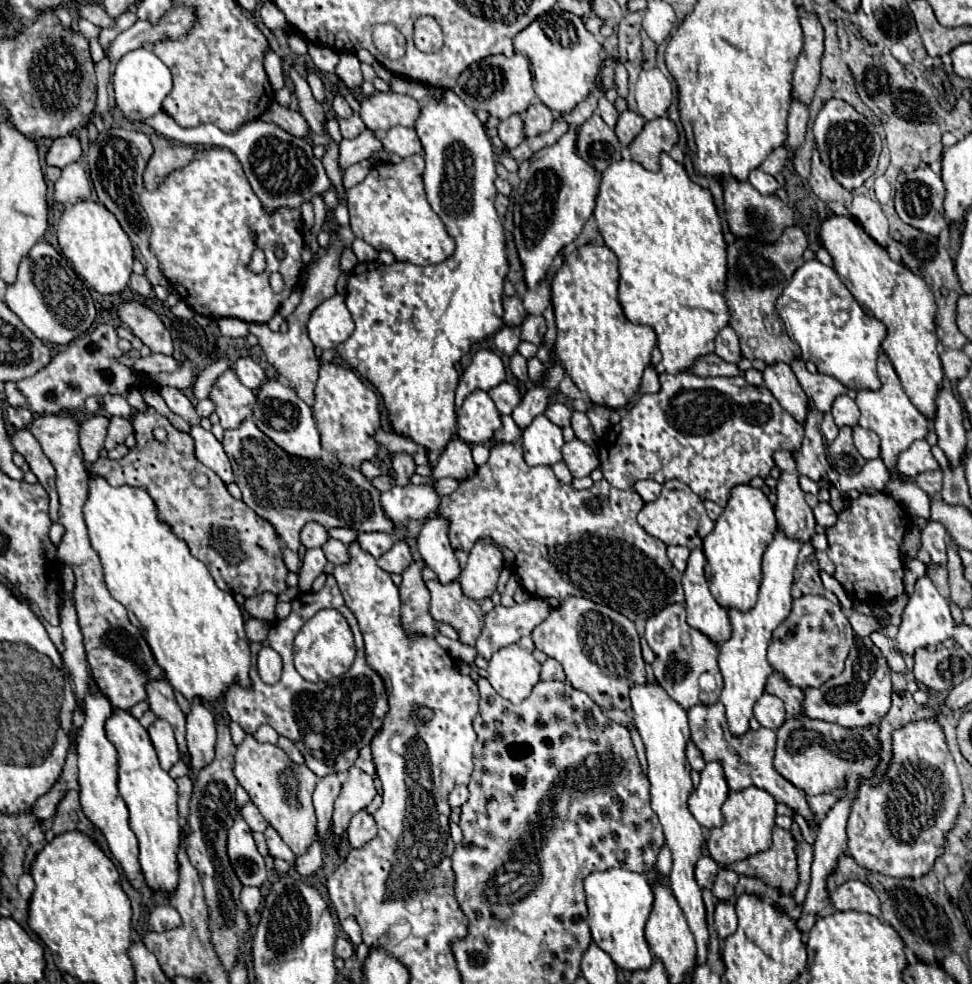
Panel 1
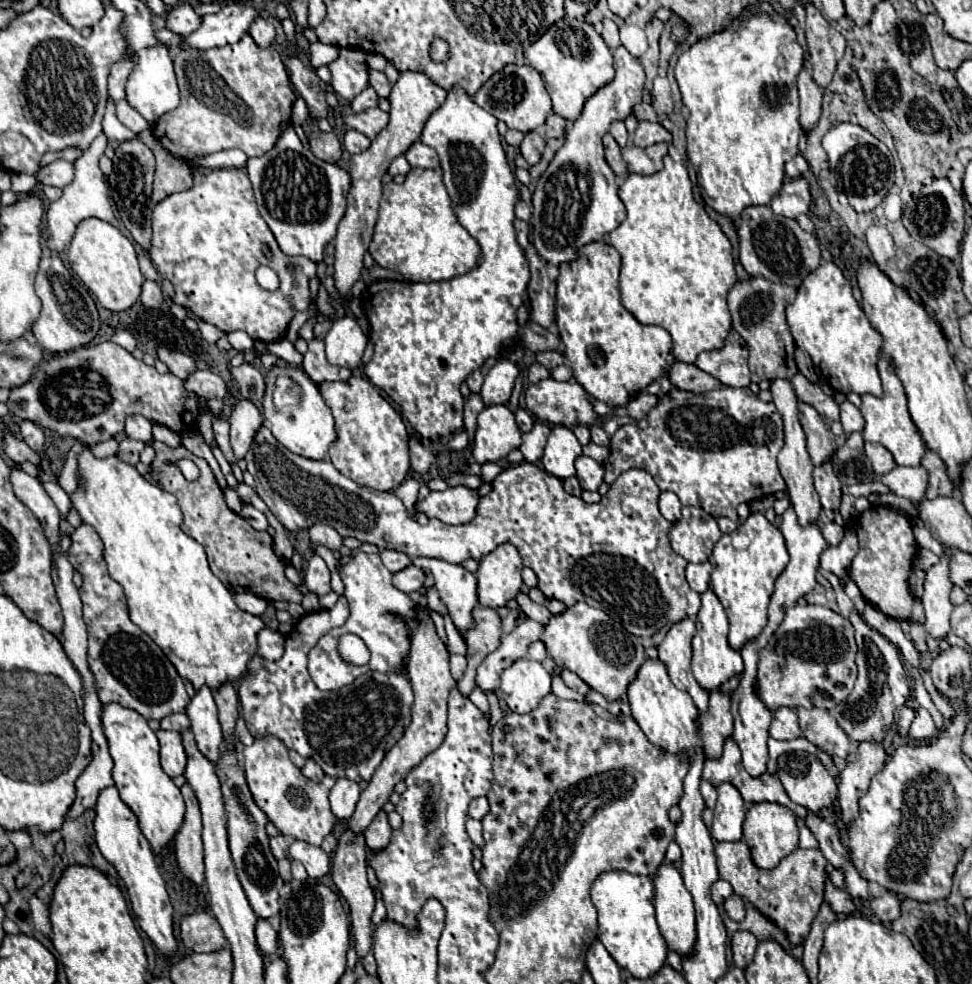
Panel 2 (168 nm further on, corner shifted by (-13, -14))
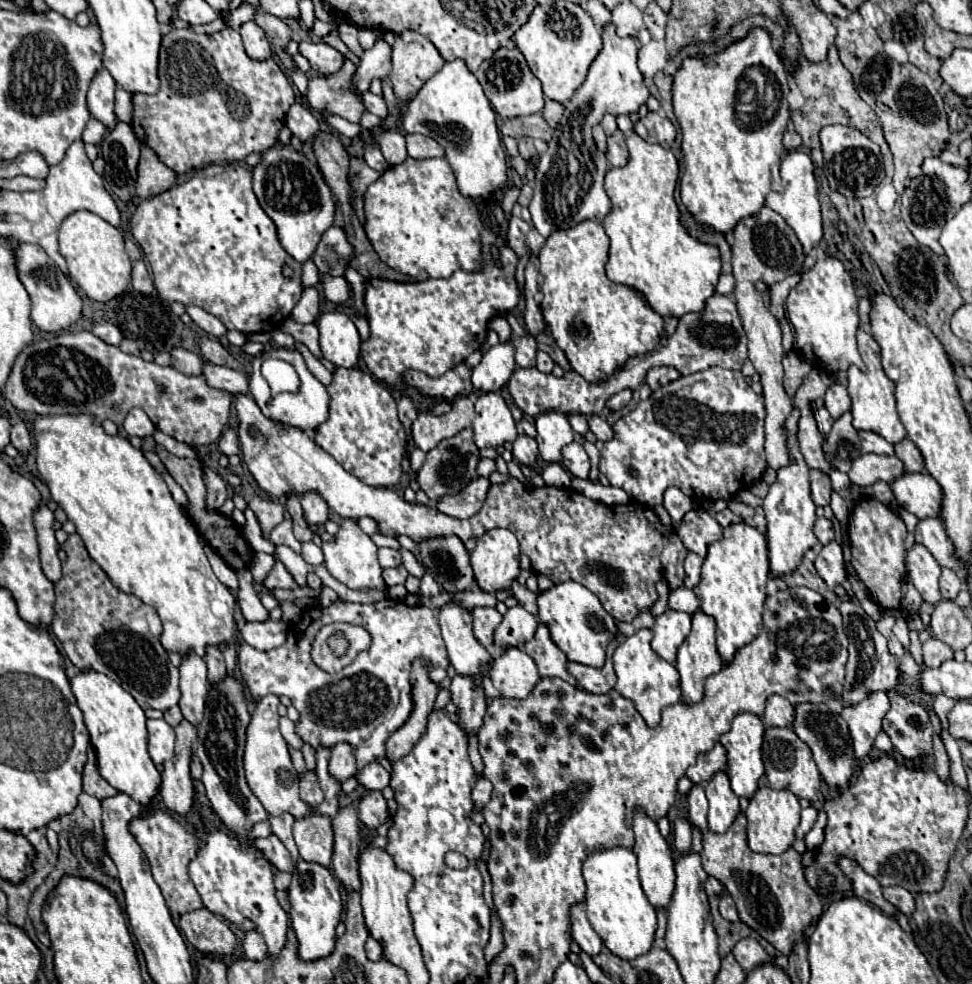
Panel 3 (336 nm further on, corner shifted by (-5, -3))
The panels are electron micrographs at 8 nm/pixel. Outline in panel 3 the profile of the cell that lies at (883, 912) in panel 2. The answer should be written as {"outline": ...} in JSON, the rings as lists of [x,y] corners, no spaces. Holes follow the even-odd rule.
{"outline":[[[884,887],[884,897],[892,905],[896,905],[904,915],[910,917],[914,913],[914,897],[904,887]]]}

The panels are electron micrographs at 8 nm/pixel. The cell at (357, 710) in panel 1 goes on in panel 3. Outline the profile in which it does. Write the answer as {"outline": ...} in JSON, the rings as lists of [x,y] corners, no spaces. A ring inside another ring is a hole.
{"outline":[[[338,599],[330,607],[314,607],[316,609],[302,611],[300,621],[290,625],[288,639],[282,647],[258,651],[242,643],[238,651],[240,675],[254,701],[268,693],[290,697],[292,705],[300,711],[296,733],[302,741],[310,743],[314,749],[320,745],[334,747],[340,741],[348,741],[354,747],[356,761],[360,763],[358,769],[362,769],[366,765],[364,761],[370,763],[374,759],[384,759],[386,739],[408,721],[410,711],[414,709],[410,683],[412,663],[422,657],[428,667],[448,669],[448,657],[438,625],[440,609],[424,605],[412,607],[394,599],[384,599],[372,605]],[[328,623],[358,625],[366,629],[372,639],[370,647],[360,651],[358,657],[338,673],[322,671],[310,655],[314,635],[318,635],[318,631]]]}

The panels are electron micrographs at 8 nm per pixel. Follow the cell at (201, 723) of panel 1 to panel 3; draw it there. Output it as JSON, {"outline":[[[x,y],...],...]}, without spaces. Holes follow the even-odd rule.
{"outline":[[[194,651],[182,657],[180,665],[180,709],[184,719],[198,725],[204,715],[204,703],[208,695],[208,677],[206,677],[206,663]]]}

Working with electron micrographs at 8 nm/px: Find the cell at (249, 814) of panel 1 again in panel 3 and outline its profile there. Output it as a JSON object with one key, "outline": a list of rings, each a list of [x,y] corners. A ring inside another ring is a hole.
{"outline":[[[270,835],[266,839],[256,839],[256,845],[264,851],[266,859],[278,869],[278,871],[286,871],[292,873],[294,871],[294,861],[288,853],[288,849],[282,845],[282,841],[276,835]]]}

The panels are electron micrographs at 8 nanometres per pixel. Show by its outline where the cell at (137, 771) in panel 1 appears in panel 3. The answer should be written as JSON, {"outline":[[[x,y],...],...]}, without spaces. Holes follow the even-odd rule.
{"outline":[[[78,671],[70,679],[72,693],[80,711],[84,713],[84,725],[90,733],[92,747],[96,751],[100,775],[118,791],[128,793],[142,805],[150,805],[160,789],[160,773],[154,767],[146,749],[146,717],[134,697],[124,691],[114,679],[98,671]]]}

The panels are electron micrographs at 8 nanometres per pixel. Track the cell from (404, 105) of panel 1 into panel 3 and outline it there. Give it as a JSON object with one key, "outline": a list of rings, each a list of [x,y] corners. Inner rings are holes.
{"outline":[[[346,61],[334,75],[310,77],[308,91],[304,93],[308,105],[314,109],[326,109],[350,123],[360,123],[364,103],[348,89],[348,79],[352,77],[354,67],[356,65],[352,61]]]}

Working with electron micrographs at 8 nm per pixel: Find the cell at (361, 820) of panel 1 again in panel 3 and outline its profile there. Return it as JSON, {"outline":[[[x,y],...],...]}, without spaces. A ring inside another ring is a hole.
{"outline":[[[368,791],[358,805],[358,817],[364,827],[376,829],[388,819],[388,807],[386,799],[382,797],[382,791]]]}

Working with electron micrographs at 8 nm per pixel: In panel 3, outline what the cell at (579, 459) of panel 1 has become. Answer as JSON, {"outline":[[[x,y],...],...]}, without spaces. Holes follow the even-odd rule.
{"outline":[[[572,441],[570,445],[566,445],[566,447],[562,449],[562,455],[564,455],[562,467],[564,467],[570,475],[574,475],[574,477],[578,477],[578,479],[586,479],[586,477],[588,477],[590,459],[588,459],[588,453],[584,451],[582,443]]]}

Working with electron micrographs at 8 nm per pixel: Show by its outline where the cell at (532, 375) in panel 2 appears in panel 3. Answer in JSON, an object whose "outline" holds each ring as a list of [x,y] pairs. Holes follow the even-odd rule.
{"outline":[[[526,335],[526,337],[518,339],[516,363],[520,367],[532,367],[536,363],[536,339],[532,335]]]}

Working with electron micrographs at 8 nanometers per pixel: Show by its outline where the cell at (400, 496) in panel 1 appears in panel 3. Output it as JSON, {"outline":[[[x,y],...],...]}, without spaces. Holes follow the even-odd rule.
{"outline":[[[478,477],[460,495],[444,497],[440,503],[436,503],[436,507],[438,507],[438,511],[442,511],[450,517],[468,519],[482,509],[482,503],[486,501],[490,485],[492,483],[488,477]]]}

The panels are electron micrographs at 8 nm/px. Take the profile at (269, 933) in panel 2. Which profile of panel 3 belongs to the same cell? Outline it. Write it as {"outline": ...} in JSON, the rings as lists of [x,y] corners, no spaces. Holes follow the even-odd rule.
{"outline":[[[256,929],[246,933],[246,939],[244,939],[242,945],[244,945],[244,953],[246,953],[246,957],[250,961],[262,961],[266,957],[266,953],[268,953],[266,941],[262,939],[262,935]]]}

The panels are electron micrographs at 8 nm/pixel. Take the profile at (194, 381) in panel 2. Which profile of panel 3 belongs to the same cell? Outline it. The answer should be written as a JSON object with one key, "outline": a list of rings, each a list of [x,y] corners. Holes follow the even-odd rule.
{"outline":[[[206,363],[204,365],[204,375],[206,375],[206,381],[216,389],[224,389],[232,395],[248,393],[248,377],[240,371],[236,371],[236,369]]]}

